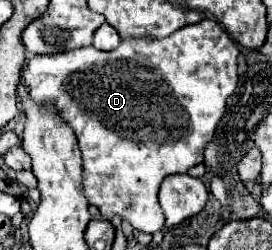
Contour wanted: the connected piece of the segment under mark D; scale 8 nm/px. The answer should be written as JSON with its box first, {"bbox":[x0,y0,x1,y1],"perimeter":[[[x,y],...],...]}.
{"bbox":[22,19,238,233],"perimeter":[[[204,19],[200,23],[188,25],[186,29],[178,29],[178,33],[172,33],[170,37],[162,37],[158,41],[122,41],[114,51],[98,51],[94,47],[86,47],[86,49],[74,49],[70,53],[56,53],[56,55],[46,55],[46,57],[30,57],[30,61],[24,65],[22,69],[22,79],[32,95],[32,99],[36,101],[52,101],[56,103],[62,119],[66,119],[66,123],[70,123],[70,127],[74,129],[76,137],[78,137],[78,145],[82,151],[82,187],[84,187],[84,197],[90,205],[98,207],[102,219],[110,221],[112,217],[120,217],[122,221],[128,221],[134,229],[142,231],[142,233],[156,233],[162,231],[166,225],[164,213],[158,205],[158,189],[160,183],[166,175],[172,173],[186,173],[190,167],[198,165],[204,161],[204,149],[210,143],[210,139],[214,137],[214,131],[224,115],[226,109],[226,99],[234,93],[236,83],[238,83],[238,71],[236,71],[236,59],[238,59],[238,47],[232,41],[232,37],[212,19]]]}

